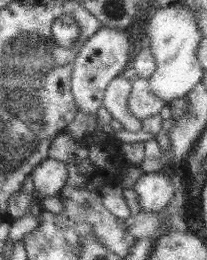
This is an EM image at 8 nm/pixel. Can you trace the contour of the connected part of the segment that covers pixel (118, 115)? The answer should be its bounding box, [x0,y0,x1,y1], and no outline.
[102,76,142,132]

